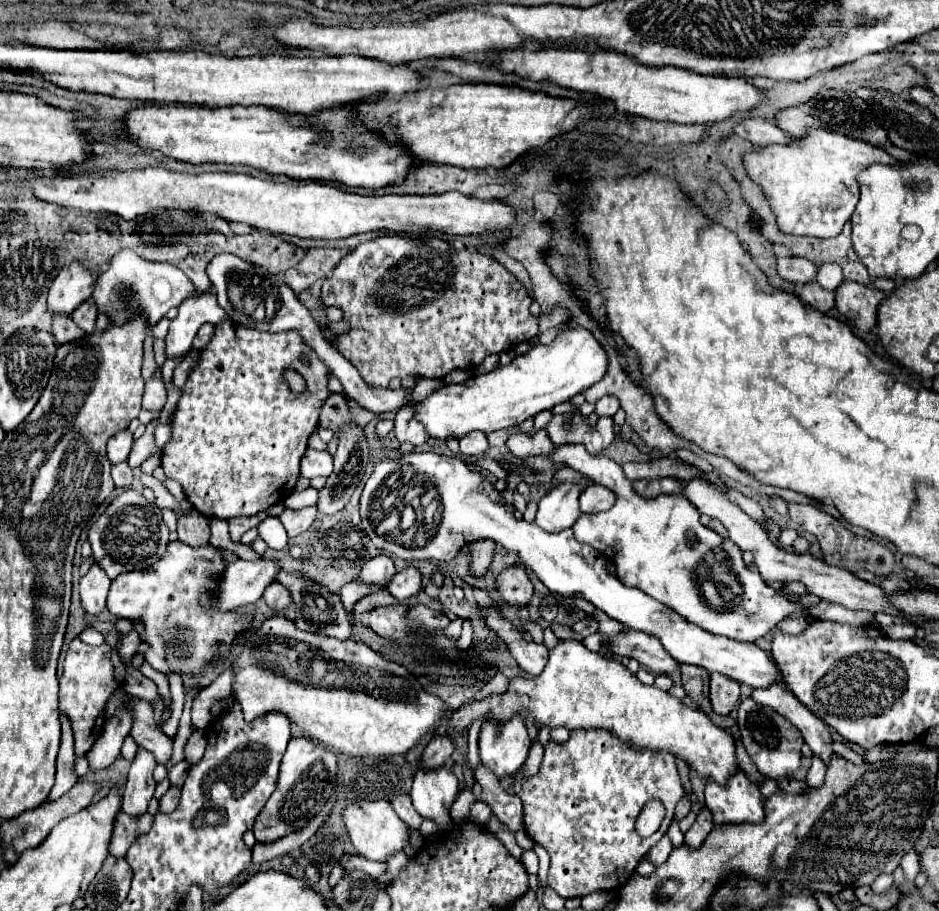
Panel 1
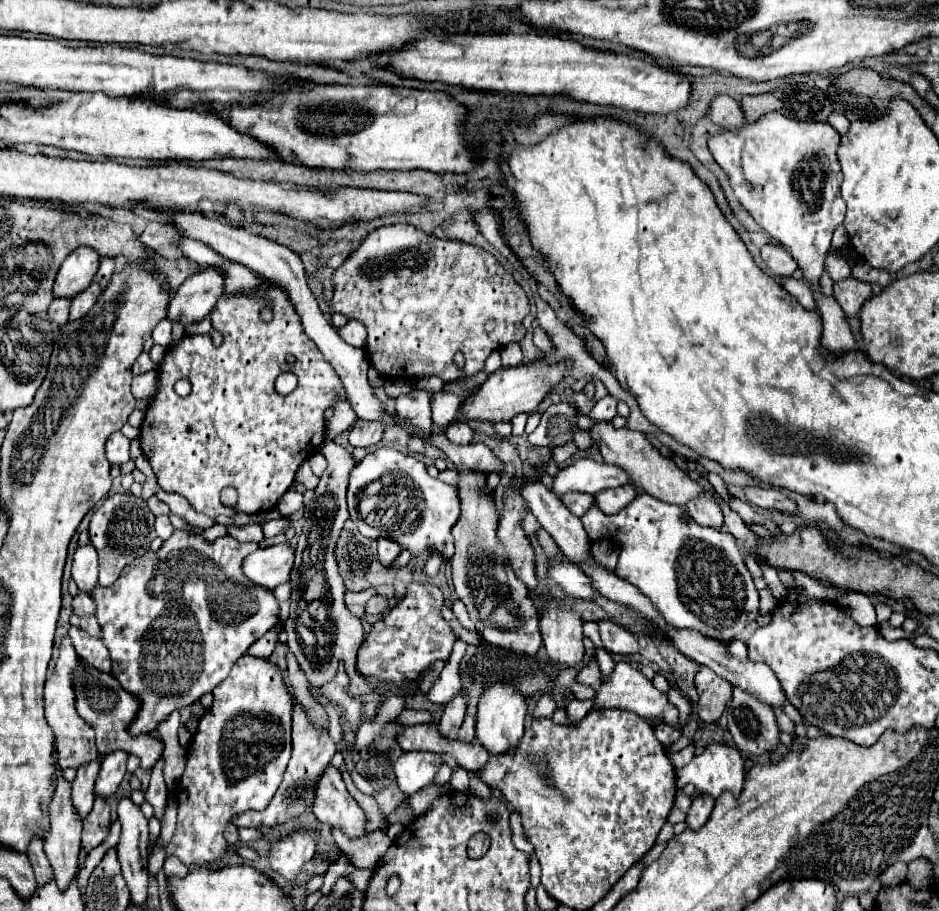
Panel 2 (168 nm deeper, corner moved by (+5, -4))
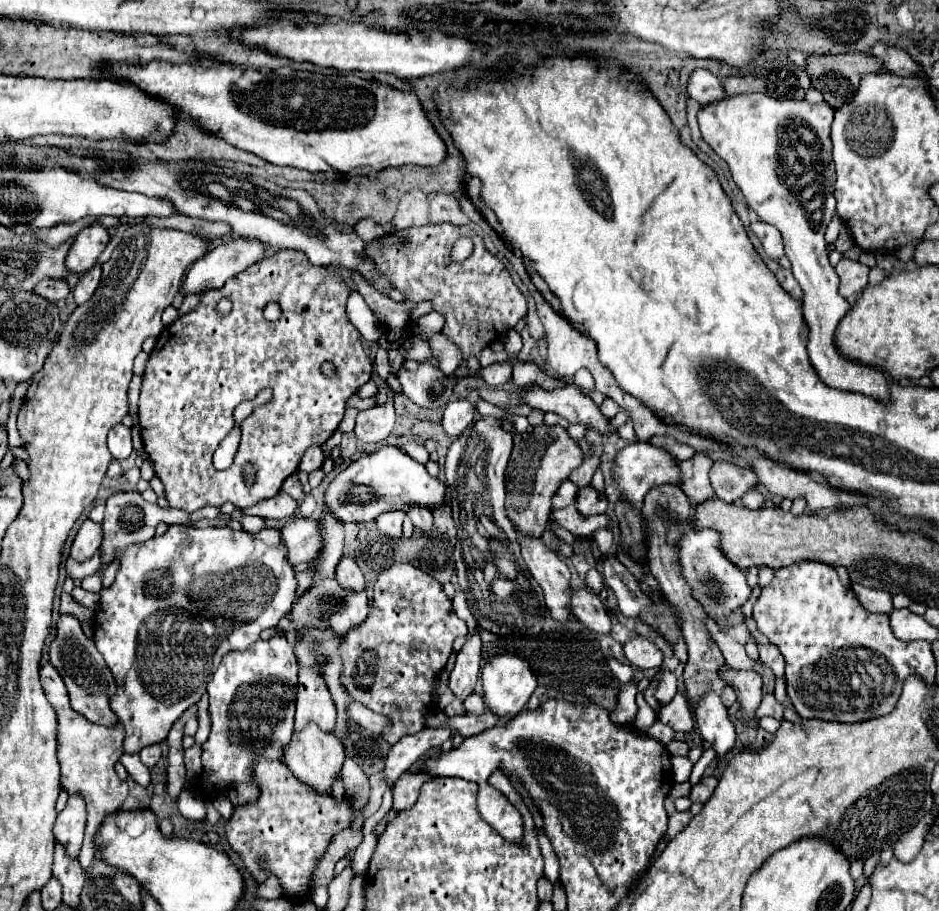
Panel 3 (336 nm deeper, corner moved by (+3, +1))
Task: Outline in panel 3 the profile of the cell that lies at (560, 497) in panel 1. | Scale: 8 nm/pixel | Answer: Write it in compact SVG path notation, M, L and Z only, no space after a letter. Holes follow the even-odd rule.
M631 443L631 445L627 445L621 453L617 453L613 471L615 471L615 481L617 481L619 493L631 505L635 505L635 509L641 509L643 497L647 495L647 491L651 487L657 487L657 485L663 485L663 483L669 483L669 485L681 485L683 483L683 473L679 469L679 461L669 451L655 447L651 443Z

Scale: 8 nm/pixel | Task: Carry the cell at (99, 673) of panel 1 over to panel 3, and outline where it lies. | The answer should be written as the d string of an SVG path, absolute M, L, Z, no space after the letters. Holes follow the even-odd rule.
M45 663L41 667L41 683L45 689L45 695L49 697L49 703L53 705L57 713L57 761L61 765L61 789L67 791L67 795L81 795L87 805L87 829L85 829L85 841L79 853L79 863L83 869L89 869L95 859L93 849L93 837L107 813L113 813L121 809L125 801L127 783L117 777L115 763L123 755L123 737L125 729L121 721L107 729L99 727L91 721L87 721L83 715L71 709L67 689L63 685L63 679L59 677L57 669L51 663Z

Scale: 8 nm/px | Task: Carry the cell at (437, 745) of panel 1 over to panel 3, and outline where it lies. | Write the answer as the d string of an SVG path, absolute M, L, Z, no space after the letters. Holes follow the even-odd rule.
M475 633L467 639L463 649L457 653L457 663L449 679L449 689L457 699L465 699L473 693L481 661L481 637Z

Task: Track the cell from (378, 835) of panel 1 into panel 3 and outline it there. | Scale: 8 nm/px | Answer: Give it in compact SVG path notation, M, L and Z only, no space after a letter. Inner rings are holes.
M307 725L307 729L293 733L291 745L283 755L283 761L293 771L293 775L317 791L327 791L327 789L331 791L333 779L341 771L343 759L345 759L345 753L343 753L341 741L333 733L323 733L317 725Z

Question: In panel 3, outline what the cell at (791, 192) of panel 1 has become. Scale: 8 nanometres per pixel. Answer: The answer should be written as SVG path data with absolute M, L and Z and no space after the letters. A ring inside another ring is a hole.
M741 93L735 97L723 97L721 101L707 103L699 109L697 121L701 127L703 139L711 145L711 149L727 161L731 169L731 177L741 189L747 199L747 205L759 215L761 221L779 229L785 245L785 255L791 261L791 271L797 283L803 289L803 321L809 329L807 353L809 361L815 367L817 375L827 387L835 387L841 391L869 395L873 399L889 401L889 381L887 377L873 367L853 363L845 359L835 343L835 329L839 321L849 311L847 299L839 295L839 277L829 263L829 247L825 241L825 229L835 215L835 197L833 197L833 183L835 183L835 165L831 157L831 139L829 129L833 121L833 107L825 101L821 103L807 103L805 99L775 99L763 93Z

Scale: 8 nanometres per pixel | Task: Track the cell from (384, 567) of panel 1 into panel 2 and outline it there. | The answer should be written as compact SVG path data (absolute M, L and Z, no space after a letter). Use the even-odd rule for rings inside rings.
M379 538L379 562L383 566L389 566L397 556L399 556L401 548L397 542L387 540L387 538Z

